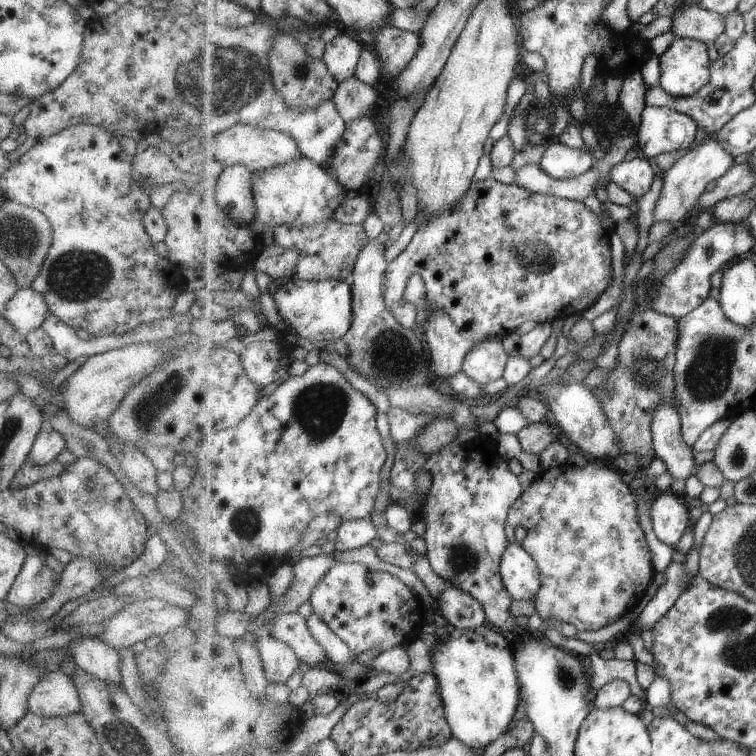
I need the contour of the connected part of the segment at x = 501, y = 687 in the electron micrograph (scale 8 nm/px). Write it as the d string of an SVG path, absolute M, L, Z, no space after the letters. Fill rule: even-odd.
M494 626L454 628L448 641L440 644L432 654L453 734L470 748L476 746L486 750L492 742L504 736L515 721L523 688L516 668L513 643L511 636L502 634Z

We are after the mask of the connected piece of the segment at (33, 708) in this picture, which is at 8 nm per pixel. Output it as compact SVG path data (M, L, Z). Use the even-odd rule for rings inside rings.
M59 668L44 675L28 694L28 713L36 716L70 716L81 708L72 679Z

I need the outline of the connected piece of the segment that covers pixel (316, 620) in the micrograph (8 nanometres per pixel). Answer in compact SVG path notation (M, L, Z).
M315 612L308 618L308 628L316 636L316 640L320 640L320 644L328 650L332 662L352 664L358 658L358 652L354 652Z

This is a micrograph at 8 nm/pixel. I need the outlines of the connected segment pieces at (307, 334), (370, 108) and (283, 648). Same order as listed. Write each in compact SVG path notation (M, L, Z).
M294 277L279 283L274 299L280 316L289 326L290 330L287 332L310 342L344 338L353 326L355 290L352 281L346 282L336 278L306 281Z
M354 77L340 84L335 101L347 122L354 122L375 112L378 95L375 86Z
M271 633L261 637L260 648L266 674L272 684L286 684L298 670L304 670L303 660L298 653L280 638Z

